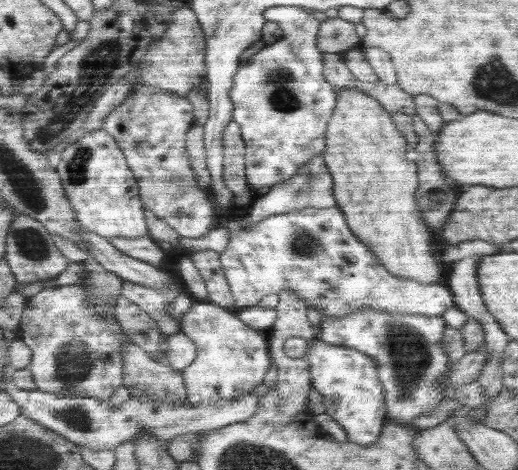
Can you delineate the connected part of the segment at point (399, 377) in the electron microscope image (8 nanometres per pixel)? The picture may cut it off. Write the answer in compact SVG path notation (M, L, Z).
M362 308L343 318L322 318L318 338L327 344L354 348L373 358L384 390L387 420L411 425L416 416L432 413L442 400L453 398L444 390L448 385L448 370L455 362L446 355L442 340L445 327L443 317L393 316L381 310Z

